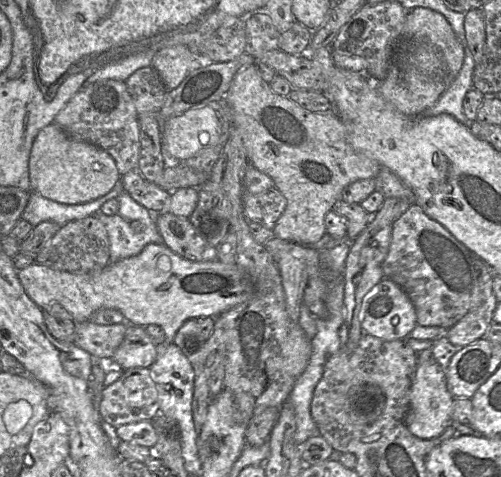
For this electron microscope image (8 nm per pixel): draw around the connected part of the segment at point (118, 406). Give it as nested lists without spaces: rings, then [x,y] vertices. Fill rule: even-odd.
[[[134,367],[123,370],[120,378],[104,386],[100,393],[98,405],[100,417],[115,428],[128,423],[151,421],[157,415],[158,410],[158,391],[149,368]]]

